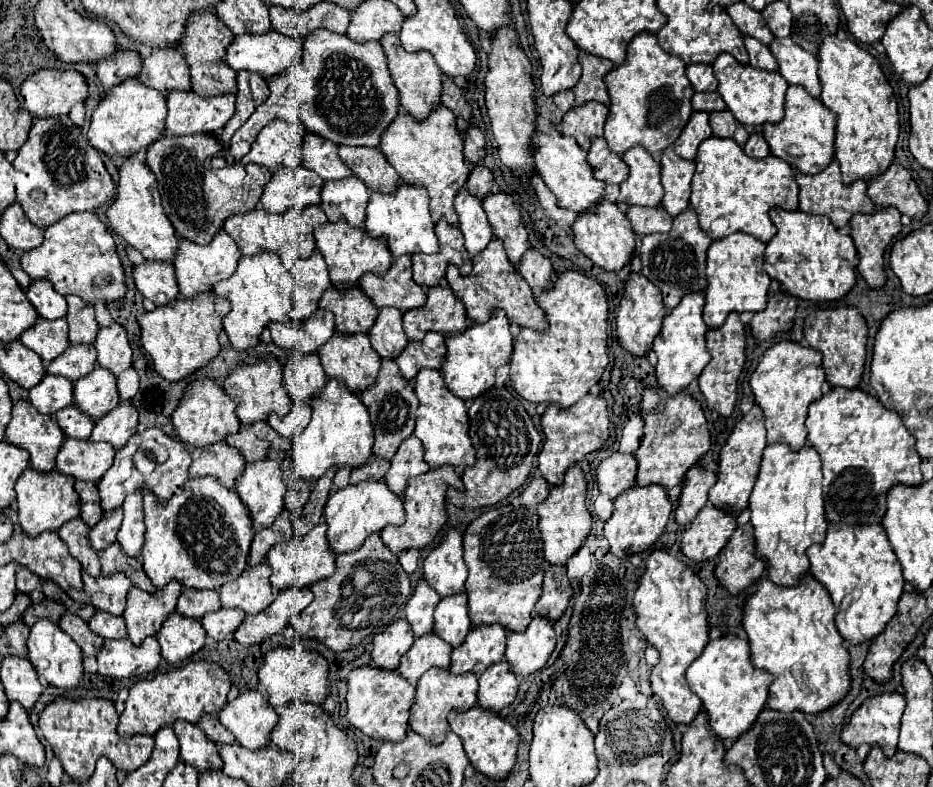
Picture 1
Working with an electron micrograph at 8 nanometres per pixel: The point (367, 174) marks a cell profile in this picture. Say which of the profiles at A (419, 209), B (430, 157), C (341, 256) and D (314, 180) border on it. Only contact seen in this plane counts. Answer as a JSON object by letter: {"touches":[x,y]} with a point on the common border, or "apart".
{"A":{"touches":[385,192]},"B":{"touches":[390,164]},"C":"apart","D":"apart"}

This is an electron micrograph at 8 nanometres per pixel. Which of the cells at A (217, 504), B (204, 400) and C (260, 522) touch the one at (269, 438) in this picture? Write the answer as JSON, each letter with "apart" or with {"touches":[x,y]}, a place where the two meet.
{"A":"apart","B":{"touches":[232,434]},"C":{"touches":[255,462]}}

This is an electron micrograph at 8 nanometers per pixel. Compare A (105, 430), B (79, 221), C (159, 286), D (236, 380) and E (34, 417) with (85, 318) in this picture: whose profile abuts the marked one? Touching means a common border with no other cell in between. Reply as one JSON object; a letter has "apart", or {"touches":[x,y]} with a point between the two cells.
{"A":"apart","B":{"touches":[81,299]},"C":"apart","D":"apart","E":"apart"}

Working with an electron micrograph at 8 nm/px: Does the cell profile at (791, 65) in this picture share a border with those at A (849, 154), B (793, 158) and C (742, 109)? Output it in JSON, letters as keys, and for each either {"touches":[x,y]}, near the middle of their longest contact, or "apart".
{"A":{"touches":[818,77]},"B":{"touches":[805,90]},"C":{"touches":[784,78]}}

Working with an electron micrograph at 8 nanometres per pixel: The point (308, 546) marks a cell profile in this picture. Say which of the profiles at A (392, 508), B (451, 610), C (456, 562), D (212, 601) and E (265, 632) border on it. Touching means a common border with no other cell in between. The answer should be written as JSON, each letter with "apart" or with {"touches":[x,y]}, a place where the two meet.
{"A":{"touches":[326,538]},"B":"apart","C":"apart","D":"apart","E":{"touches":[292,587]}}

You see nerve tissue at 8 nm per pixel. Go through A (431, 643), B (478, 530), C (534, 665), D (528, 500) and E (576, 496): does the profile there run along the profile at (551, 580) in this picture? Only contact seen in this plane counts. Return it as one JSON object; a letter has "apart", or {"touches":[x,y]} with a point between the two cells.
{"A":"apart","B":{"touches":[542,590]},"C":{"touches":[543,618]},"D":"apart","E":{"touches":[557,564]}}

